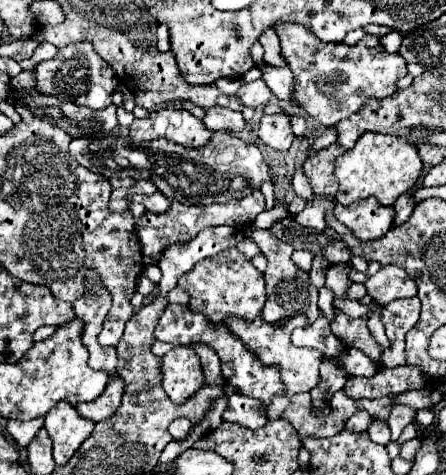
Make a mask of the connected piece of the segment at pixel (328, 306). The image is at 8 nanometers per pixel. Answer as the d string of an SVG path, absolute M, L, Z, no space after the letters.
M322 288L322 290L320 290L318 308L320 308L320 316L324 316L328 322L332 322L332 320L336 318L334 304L332 304L332 292L328 292L328 288Z

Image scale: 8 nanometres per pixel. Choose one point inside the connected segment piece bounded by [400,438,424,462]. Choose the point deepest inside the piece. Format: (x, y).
(409, 450)

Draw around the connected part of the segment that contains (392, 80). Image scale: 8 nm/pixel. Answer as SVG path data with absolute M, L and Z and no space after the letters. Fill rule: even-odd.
M278 24L276 34L280 36L282 56L296 80L296 102L322 126L334 126L336 122L350 118L368 98L392 96L392 92L396 92L396 80L408 74L406 62L400 56L386 52L380 40L370 34L354 46L324 44L300 24ZM318 94L326 94L330 100L328 106L320 104L320 112Z

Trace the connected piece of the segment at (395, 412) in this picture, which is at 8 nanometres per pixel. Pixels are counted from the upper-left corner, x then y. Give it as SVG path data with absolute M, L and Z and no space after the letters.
M394 406L392 408L392 412L390 412L390 416L388 416L386 422L388 422L390 430L392 430L392 440L394 442L398 440L402 428L414 420L414 416L416 416L414 408L408 408L408 406Z

